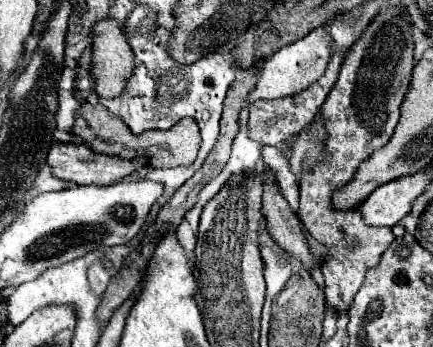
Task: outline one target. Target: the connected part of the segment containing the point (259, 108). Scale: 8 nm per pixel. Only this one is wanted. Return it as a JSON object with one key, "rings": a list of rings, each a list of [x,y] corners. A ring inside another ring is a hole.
{"rings":[[[336,52],[326,68],[326,72],[322,74],[322,78],[314,84],[310,84],[306,90],[294,94],[294,96],[286,96],[286,98],[278,98],[278,100],[258,100],[252,108],[250,108],[250,136],[262,144],[272,144],[278,146],[282,142],[286,142],[288,138],[292,138],[294,134],[298,134],[300,130],[304,130],[318,114],[318,108],[322,108],[328,92],[332,90],[334,82],[338,80],[338,72],[340,72],[340,64],[342,64],[342,56],[340,52]]]}

